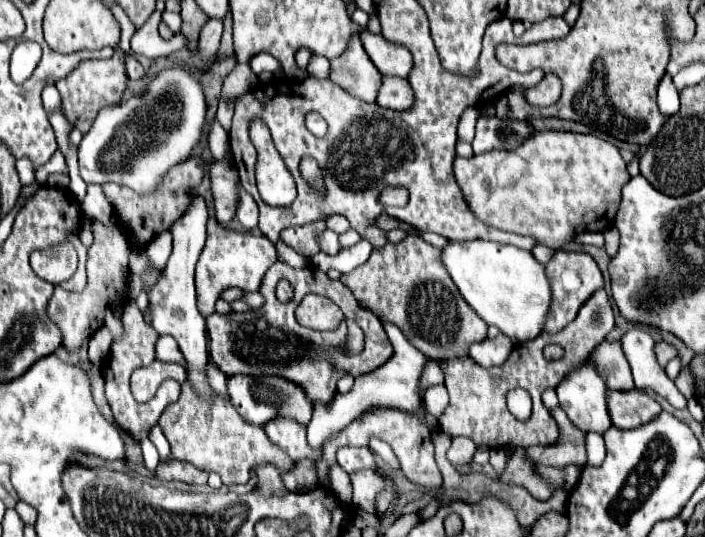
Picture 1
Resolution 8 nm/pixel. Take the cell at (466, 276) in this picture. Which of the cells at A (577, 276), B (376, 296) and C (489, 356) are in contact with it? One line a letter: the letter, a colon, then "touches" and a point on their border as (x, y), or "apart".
A: touches (550, 297)
B: touches (460, 292)
C: touches (507, 336)

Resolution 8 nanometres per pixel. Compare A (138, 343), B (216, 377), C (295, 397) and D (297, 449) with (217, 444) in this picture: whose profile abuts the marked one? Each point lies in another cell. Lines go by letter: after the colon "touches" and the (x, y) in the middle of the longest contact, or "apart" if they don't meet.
A: touches (170, 403)
B: touches (223, 398)
C: touches (242, 416)
D: touches (277, 446)

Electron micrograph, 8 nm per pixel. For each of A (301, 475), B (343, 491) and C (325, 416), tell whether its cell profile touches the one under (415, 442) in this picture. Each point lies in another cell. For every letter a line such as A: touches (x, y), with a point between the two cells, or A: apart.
A: touches (316, 471)
B: touches (330, 470)
C: touches (380, 408)

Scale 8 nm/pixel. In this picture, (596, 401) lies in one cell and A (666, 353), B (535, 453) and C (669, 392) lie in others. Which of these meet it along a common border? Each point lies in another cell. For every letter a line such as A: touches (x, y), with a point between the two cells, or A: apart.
A: apart
B: touches (570, 420)
C: apart

